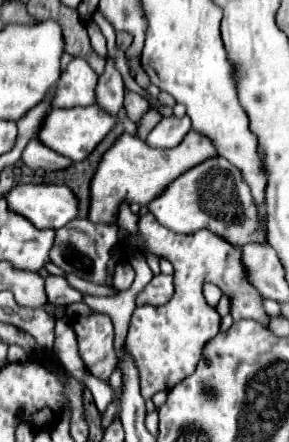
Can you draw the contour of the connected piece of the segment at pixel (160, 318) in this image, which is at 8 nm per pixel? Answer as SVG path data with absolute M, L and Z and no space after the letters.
M144 214L138 220L138 234L124 242L124 252L116 252L108 270L114 272L118 262L128 262L140 252L154 252L158 258L166 258L174 264L174 296L162 306L138 306L130 320L130 332L126 338L126 352L132 356L140 372L140 392L144 400L150 400L160 390L170 390L182 378L190 376L200 360L204 344L220 332L220 314L216 308L208 306L202 294L206 282L220 286L224 294L232 298L234 320L252 318L262 324L268 322L268 314L262 308L262 296L246 282L244 266L240 260L240 250L212 234L210 230L198 230L192 236L180 236L166 226L162 226L154 214Z

